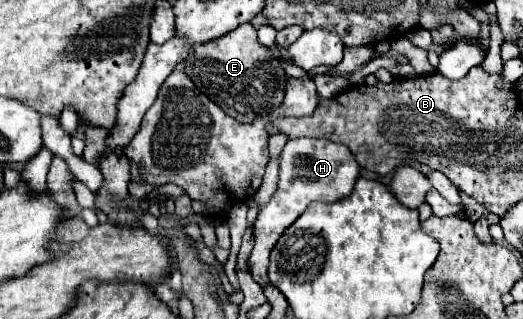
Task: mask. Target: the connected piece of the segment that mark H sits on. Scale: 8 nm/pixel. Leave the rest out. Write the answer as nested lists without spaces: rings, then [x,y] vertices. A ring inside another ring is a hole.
[[[296,138],[288,140],[282,154],[280,154],[280,176],[278,176],[278,188],[272,194],[270,202],[260,206],[258,218],[254,222],[254,250],[250,256],[250,274],[260,284],[266,286],[268,276],[268,256],[274,248],[280,234],[308,208],[310,202],[336,202],[354,190],[356,180],[360,178],[360,166],[356,164],[356,158],[352,156],[350,148],[344,144],[336,144],[330,140],[316,140],[316,138]]]

